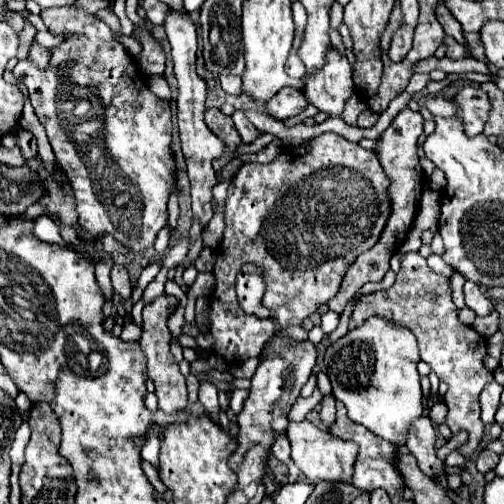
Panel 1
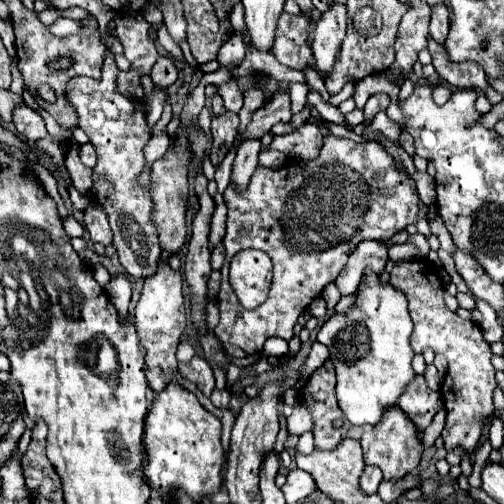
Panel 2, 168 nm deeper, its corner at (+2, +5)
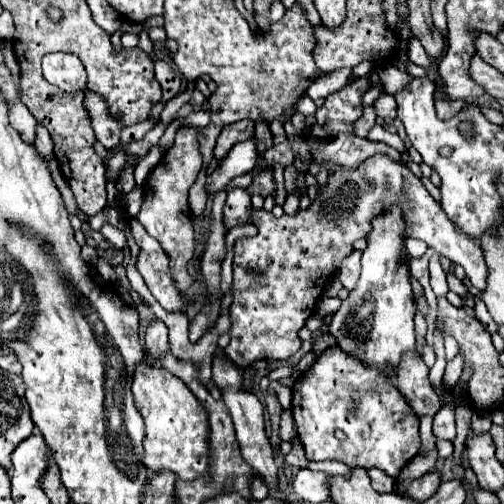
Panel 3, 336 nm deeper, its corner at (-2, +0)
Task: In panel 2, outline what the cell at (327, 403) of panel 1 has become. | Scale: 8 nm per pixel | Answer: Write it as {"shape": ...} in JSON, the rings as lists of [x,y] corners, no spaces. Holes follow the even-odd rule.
{"shape":[[[311,431],[305,432],[299,437],[298,444],[295,448],[296,453],[304,455],[310,454],[314,450],[314,437]]]}

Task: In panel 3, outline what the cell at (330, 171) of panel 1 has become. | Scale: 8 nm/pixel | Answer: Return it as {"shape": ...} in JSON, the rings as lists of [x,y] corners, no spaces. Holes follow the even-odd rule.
{"shape":[[[376,153],[362,161],[356,169],[350,167],[336,167],[332,173],[328,173],[326,185],[318,185],[316,199],[310,201],[308,209],[300,209],[296,215],[282,215],[274,217],[274,213],[266,209],[254,209],[250,215],[250,223],[258,227],[256,237],[244,237],[236,239],[234,243],[234,283],[232,283],[232,305],[230,305],[230,343],[226,347],[226,355],[230,361],[236,365],[248,367],[256,359],[288,359],[292,357],[302,341],[298,337],[298,331],[304,327],[306,319],[312,315],[316,301],[320,299],[324,287],[328,281],[338,273],[340,263],[344,257],[348,257],[354,251],[354,241],[368,237],[372,229],[372,219],[376,219],[380,213],[388,213],[390,205],[400,205],[400,191],[406,191],[406,237],[416,237],[426,241],[430,247],[436,249],[438,255],[448,257],[452,263],[462,265],[466,271],[466,277],[470,283],[482,293],[486,289],[486,279],[488,279],[488,267],[484,261],[484,253],[480,245],[474,241],[466,241],[450,221],[446,221],[446,215],[442,213],[442,207],[430,197],[422,181],[402,163],[396,163],[384,153]],[[252,267],[256,271],[264,273],[262,281],[256,281],[246,269]]]}

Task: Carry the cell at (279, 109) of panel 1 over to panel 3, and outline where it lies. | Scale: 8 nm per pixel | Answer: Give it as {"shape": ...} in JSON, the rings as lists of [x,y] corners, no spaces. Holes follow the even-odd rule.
{"shape":[[[246,139],[234,145],[234,149],[230,149],[226,159],[220,161],[220,165],[208,177],[208,185],[206,185],[208,193],[224,189],[234,177],[248,173],[250,169],[254,169],[254,165],[256,165],[256,141]]]}

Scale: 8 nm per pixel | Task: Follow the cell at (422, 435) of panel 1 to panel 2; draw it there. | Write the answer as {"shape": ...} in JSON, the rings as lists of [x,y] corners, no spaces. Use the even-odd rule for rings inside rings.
{"shape":[[[416,374],[414,384],[410,384],[410,388],[406,388],[406,392],[402,392],[398,406],[416,424],[416,428],[420,432],[424,432],[426,426],[430,426],[434,414],[442,408],[442,396],[440,396],[440,392],[434,392],[428,388],[424,376]]]}

